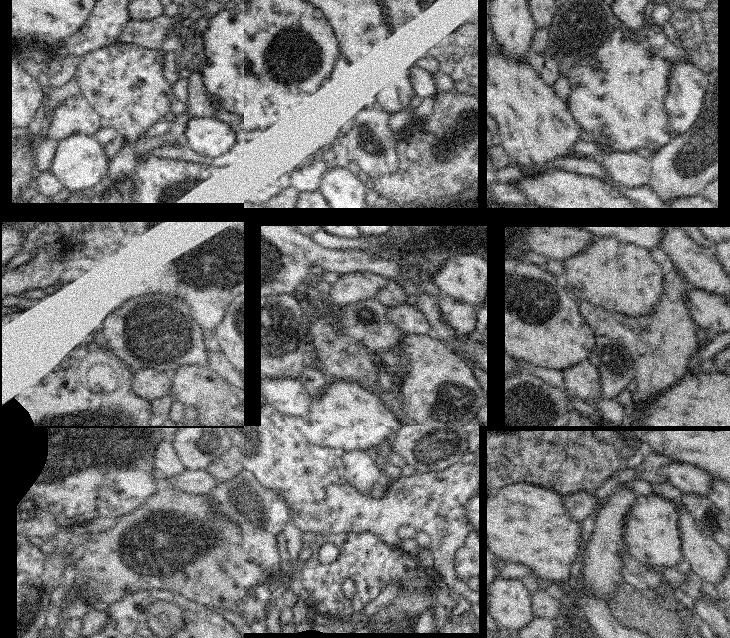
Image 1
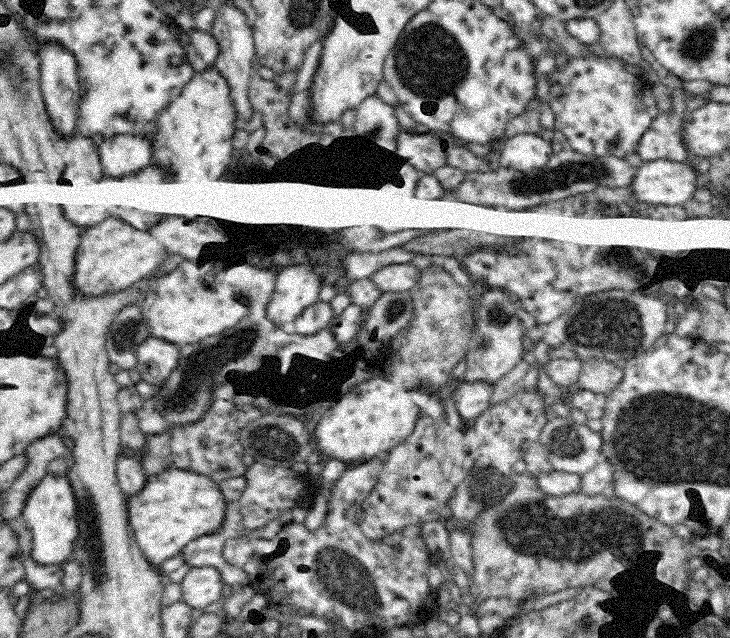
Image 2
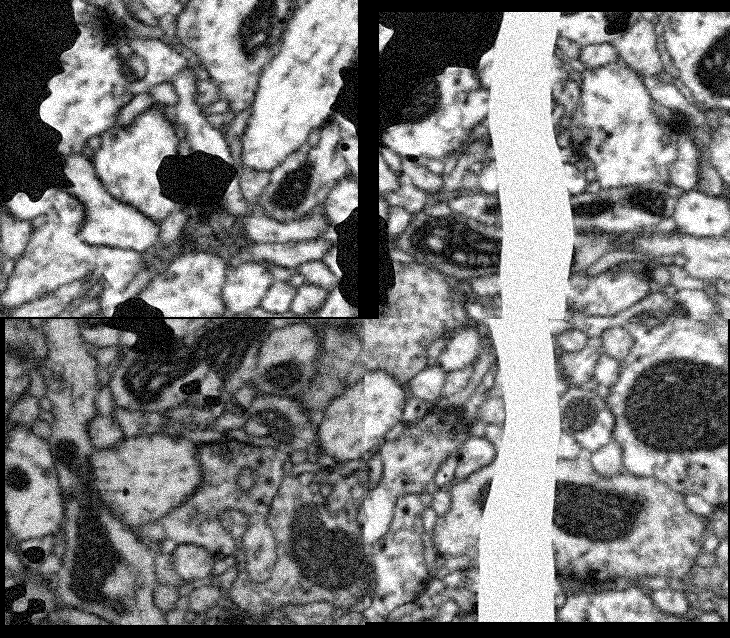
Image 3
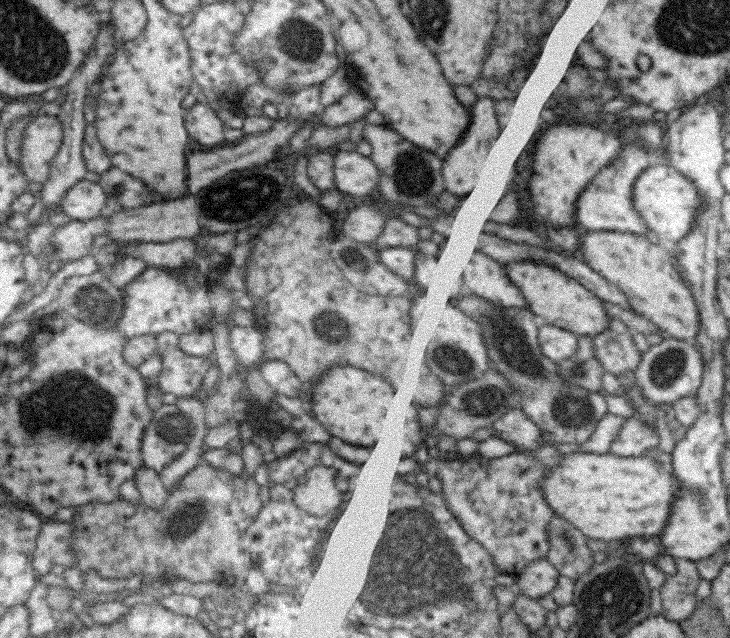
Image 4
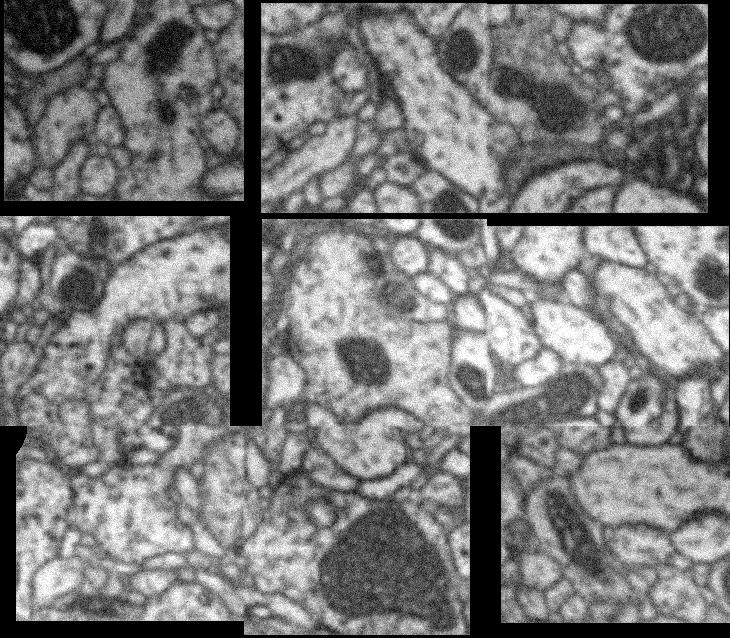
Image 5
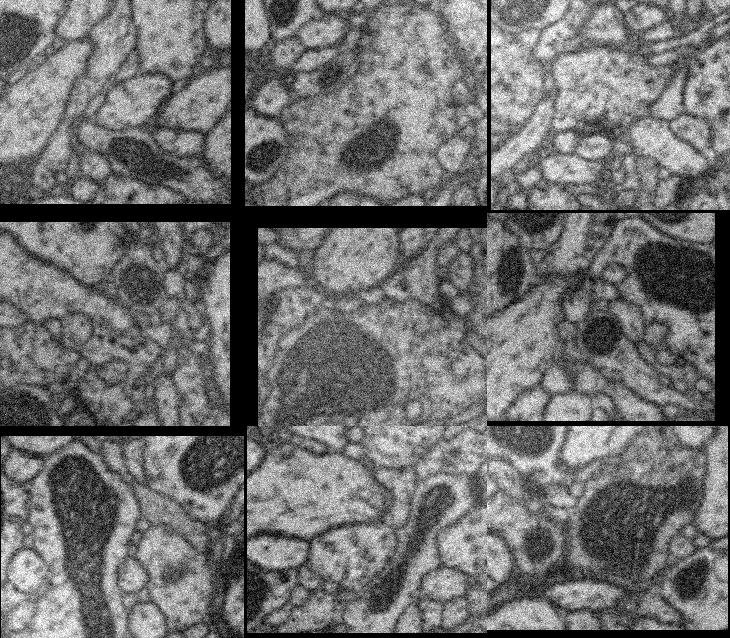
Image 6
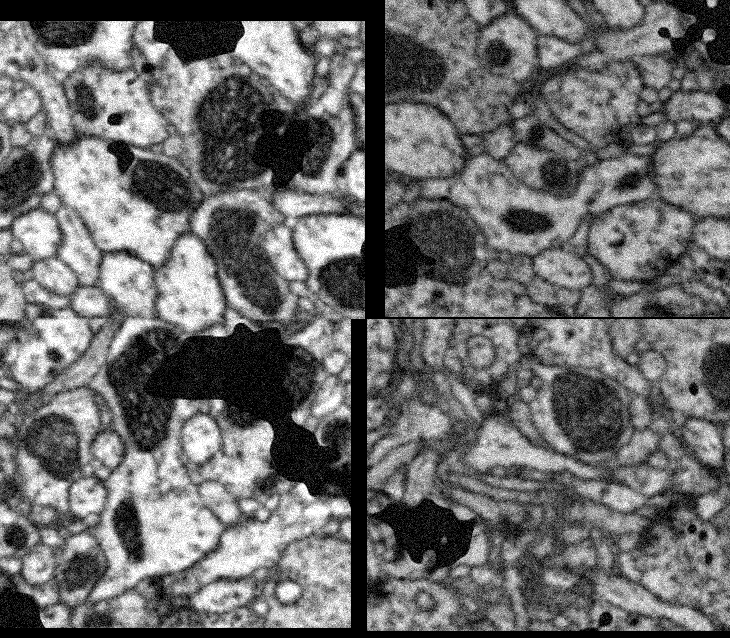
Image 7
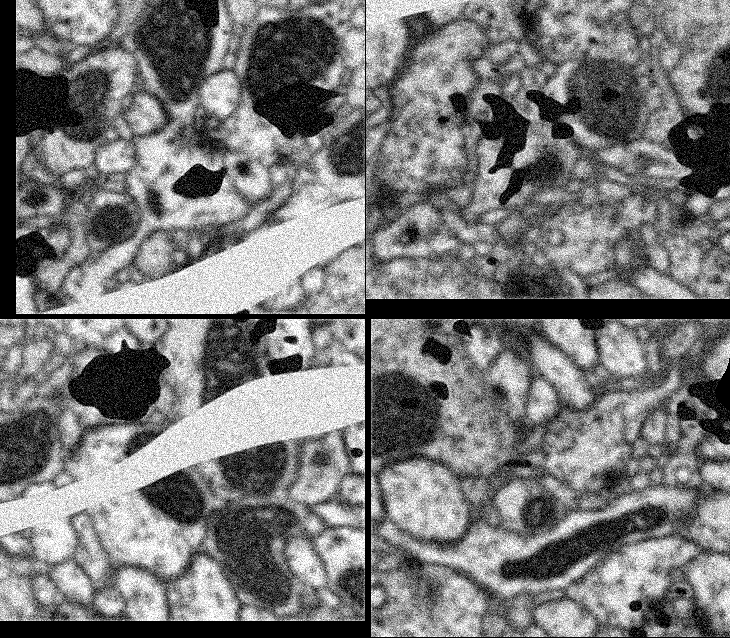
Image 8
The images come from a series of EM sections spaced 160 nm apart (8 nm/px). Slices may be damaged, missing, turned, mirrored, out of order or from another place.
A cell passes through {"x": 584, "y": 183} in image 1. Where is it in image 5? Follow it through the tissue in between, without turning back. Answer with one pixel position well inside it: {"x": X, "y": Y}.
{"x": 689, "y": 240}

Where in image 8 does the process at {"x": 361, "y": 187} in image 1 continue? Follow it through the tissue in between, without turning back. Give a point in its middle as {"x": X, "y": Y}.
{"x": 54, "y": 539}

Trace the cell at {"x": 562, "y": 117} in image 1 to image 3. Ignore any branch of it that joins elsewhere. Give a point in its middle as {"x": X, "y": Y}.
{"x": 136, "y": 165}

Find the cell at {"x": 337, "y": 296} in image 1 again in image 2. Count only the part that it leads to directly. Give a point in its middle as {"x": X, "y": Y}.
{"x": 400, "y": 277}

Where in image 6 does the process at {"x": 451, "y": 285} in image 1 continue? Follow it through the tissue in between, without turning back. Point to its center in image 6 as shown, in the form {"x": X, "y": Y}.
{"x": 207, "y": 96}

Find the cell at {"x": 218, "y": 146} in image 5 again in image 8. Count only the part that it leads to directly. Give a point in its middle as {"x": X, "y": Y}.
{"x": 220, "y": 93}

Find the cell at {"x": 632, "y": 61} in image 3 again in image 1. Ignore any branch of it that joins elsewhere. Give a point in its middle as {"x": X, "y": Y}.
{"x": 111, "y": 13}

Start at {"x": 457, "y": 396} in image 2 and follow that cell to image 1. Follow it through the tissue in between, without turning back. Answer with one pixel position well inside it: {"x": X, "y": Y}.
{"x": 289, "y": 397}

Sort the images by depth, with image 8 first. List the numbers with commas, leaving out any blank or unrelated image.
8, 7, 6, 5, 4, 3, 2, 1

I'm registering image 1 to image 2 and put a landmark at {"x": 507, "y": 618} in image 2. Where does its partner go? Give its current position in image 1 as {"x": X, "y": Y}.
{"x": 242, "y": 620}

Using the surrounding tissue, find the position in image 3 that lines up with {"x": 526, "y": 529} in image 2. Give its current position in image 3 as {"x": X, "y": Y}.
{"x": 576, "y": 514}

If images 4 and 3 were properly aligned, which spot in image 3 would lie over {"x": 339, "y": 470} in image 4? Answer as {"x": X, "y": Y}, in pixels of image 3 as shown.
{"x": 363, "y": 494}

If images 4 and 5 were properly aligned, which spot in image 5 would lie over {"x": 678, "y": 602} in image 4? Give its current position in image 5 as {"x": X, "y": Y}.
{"x": 682, "y": 598}

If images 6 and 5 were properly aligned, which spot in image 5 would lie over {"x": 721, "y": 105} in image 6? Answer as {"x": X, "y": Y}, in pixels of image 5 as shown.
{"x": 28, "y": 517}

